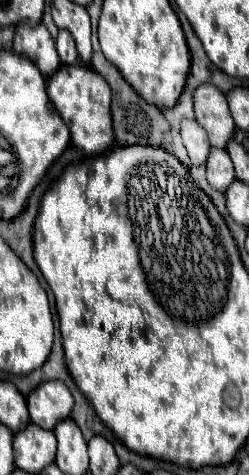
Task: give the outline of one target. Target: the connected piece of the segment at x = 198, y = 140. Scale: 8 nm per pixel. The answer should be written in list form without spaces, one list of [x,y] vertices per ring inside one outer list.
[[[191,120],[191,122],[183,122],[181,136],[183,136],[183,144],[185,144],[187,152],[189,152],[191,164],[193,166],[205,164],[207,156],[209,156],[209,150],[211,150],[207,132],[195,120]]]

